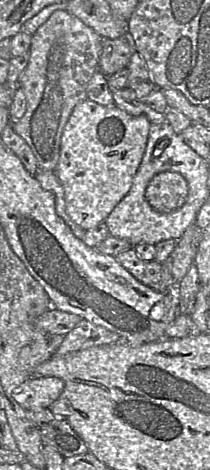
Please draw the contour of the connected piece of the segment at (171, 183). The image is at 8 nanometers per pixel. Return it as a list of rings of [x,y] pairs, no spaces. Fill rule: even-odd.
[[[165,171],[156,174],[145,190],[145,199],[160,213],[170,213],[186,201],[188,185],[182,175]]]

